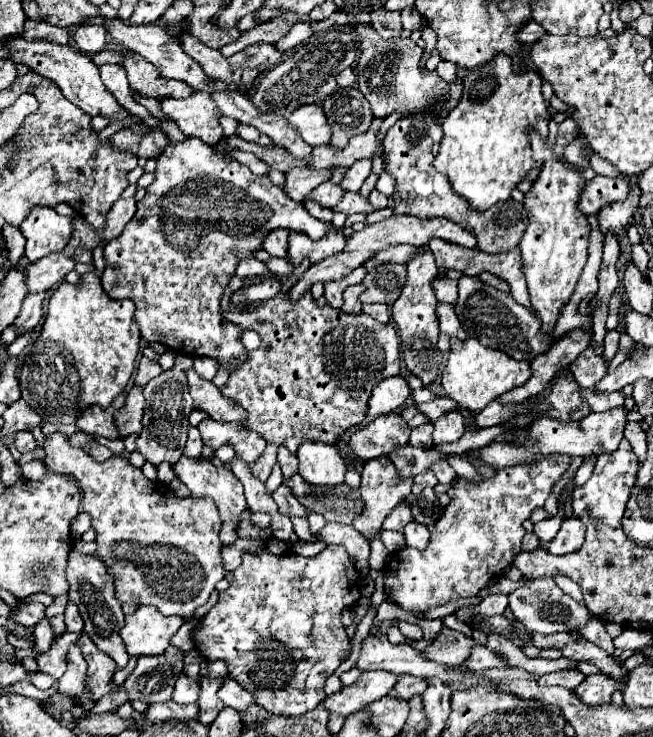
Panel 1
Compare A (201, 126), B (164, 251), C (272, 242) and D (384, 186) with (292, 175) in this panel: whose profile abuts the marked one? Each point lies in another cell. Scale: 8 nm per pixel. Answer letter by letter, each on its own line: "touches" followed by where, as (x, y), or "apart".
A: apart
B: touches (291, 197)
C: apart
D: apart

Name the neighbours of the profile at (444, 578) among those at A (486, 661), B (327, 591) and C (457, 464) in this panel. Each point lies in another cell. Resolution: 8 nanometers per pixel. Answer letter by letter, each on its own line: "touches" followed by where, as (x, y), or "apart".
A: apart
B: apart
C: touches (470, 480)

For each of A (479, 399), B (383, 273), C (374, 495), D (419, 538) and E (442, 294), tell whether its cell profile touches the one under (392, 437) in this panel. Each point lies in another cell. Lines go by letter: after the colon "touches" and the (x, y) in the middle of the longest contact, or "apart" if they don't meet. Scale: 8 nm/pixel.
A: apart
B: apart
C: touches (374, 458)
D: apart
E: apart

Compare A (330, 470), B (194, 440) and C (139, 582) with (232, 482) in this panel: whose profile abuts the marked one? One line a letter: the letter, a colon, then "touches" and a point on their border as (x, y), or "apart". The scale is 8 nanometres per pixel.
A: apart
B: touches (191, 458)
C: touches (218, 512)

